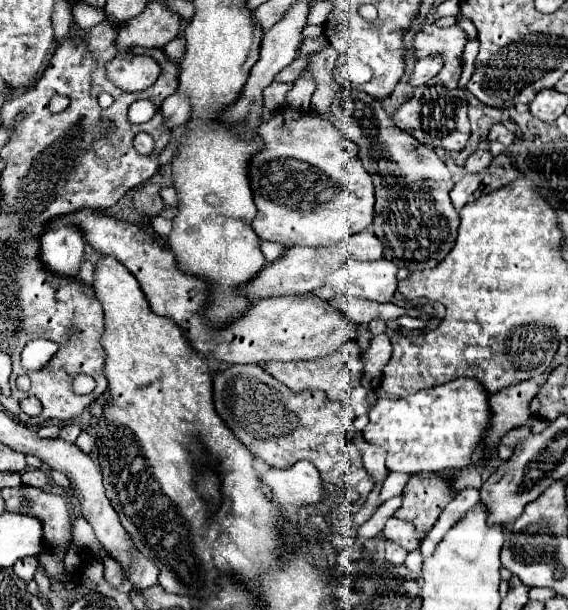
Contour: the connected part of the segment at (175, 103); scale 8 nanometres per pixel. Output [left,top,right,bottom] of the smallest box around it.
[161,93,189,129]

